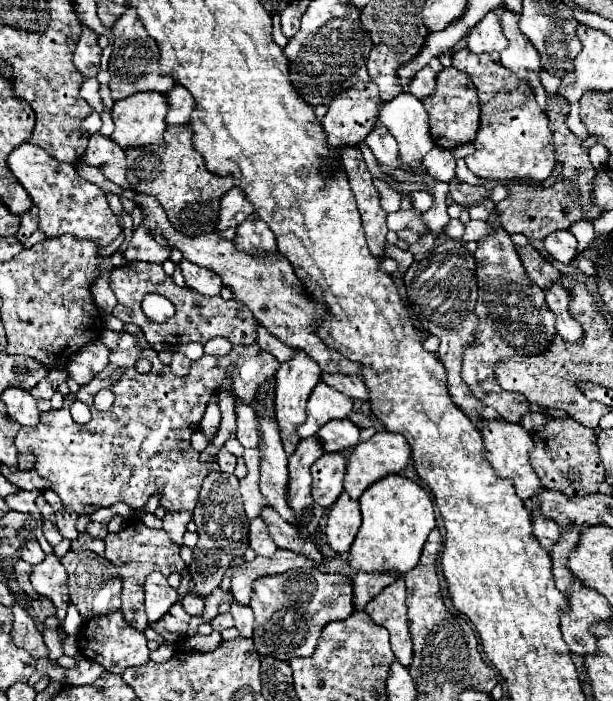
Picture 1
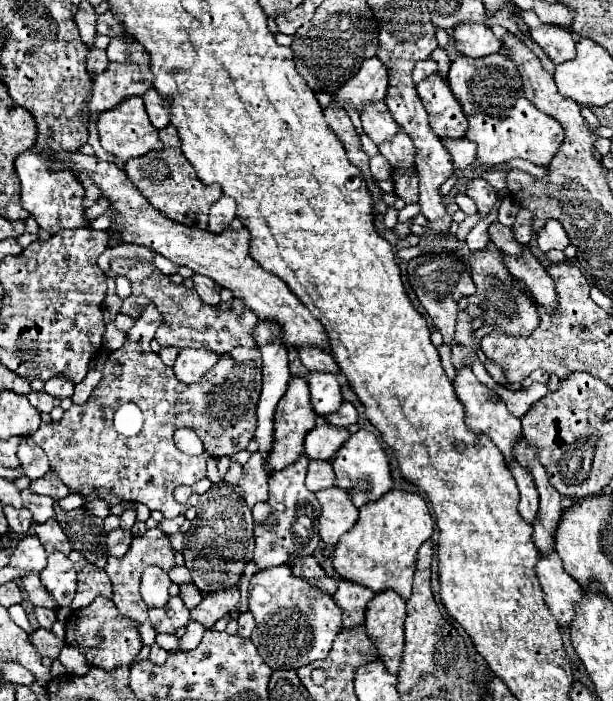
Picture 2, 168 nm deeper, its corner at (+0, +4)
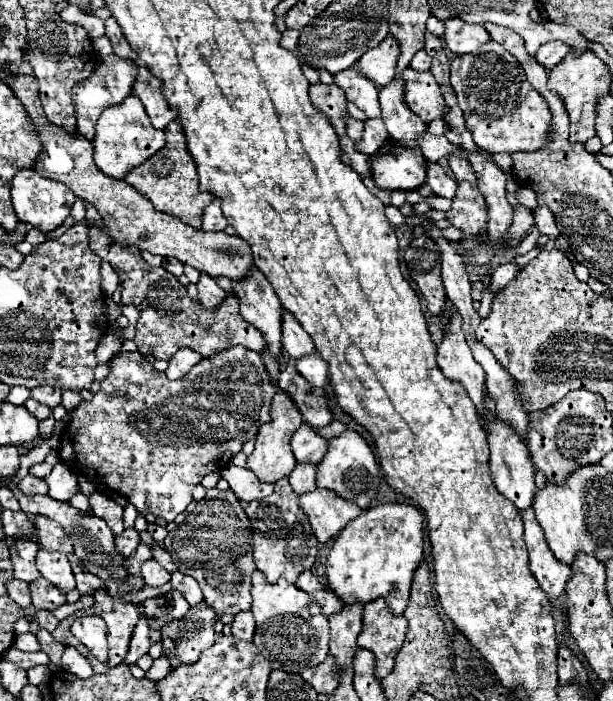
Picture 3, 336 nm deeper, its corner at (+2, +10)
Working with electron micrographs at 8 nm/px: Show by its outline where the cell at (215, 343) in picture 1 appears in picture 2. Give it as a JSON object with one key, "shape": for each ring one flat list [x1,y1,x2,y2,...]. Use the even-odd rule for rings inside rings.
{"shape":[[180,349,174,363,174,373,182,383,196,383,202,375,218,363,220,355,206,349]]}

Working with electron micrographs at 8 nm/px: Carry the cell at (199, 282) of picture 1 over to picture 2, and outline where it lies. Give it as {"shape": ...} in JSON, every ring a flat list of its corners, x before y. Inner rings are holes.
{"shape":[[192,275,192,283,194,283,194,291,208,303,208,305,218,305,220,303,220,287,218,283,214,283,210,277,202,277,202,275]]}

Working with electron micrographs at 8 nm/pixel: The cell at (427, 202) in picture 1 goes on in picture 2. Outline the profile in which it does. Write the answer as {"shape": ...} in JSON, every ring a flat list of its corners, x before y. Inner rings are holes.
{"shape":[[394,171,392,179,396,183,398,197,402,197,406,203,418,203,418,179,416,179,416,175,414,175,414,179,406,179,406,175,398,175,398,171]]}

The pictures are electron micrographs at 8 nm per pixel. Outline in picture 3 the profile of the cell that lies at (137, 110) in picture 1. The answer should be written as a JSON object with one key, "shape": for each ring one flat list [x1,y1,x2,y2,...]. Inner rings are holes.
{"shape":[[130,95,120,105,110,107,100,115,92,143,94,143,94,163,98,165,98,169,108,177,124,179,130,169,150,159,166,143,166,137,164,131,152,129,152,123,148,121,144,107,140,105,140,99]]}

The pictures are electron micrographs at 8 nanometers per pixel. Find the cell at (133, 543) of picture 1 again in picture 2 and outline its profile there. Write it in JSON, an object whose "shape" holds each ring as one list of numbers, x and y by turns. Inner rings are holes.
{"shape":[[158,527,146,529,146,533,142,537,132,537,132,543,130,543,128,553,124,557,108,557,106,567,104,567,104,571,108,573,108,577,112,581,112,587,114,587,114,597,112,597,114,605,118,607,118,611,124,617,130,617,130,619,136,621,136,627,140,631,140,637,142,637,142,643,144,645,152,645,154,643,154,637,156,637,156,631,154,631,154,627,150,627,150,621,148,621,148,607,142,601,140,591,138,591,138,587,140,587,140,575,150,565,156,565,156,567,160,567,164,571,170,571,170,569,176,567,174,549,170,545,170,539]]}

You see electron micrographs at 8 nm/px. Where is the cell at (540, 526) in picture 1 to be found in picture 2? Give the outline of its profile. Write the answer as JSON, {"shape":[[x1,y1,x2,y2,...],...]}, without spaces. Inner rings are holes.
{"shape":[[516,461,510,463,508,467,510,467,510,471,518,483,518,489,520,489,518,511,526,523,534,523,536,515,538,515,538,491,534,487,534,481,530,479,530,473,524,467,518,467]]}

